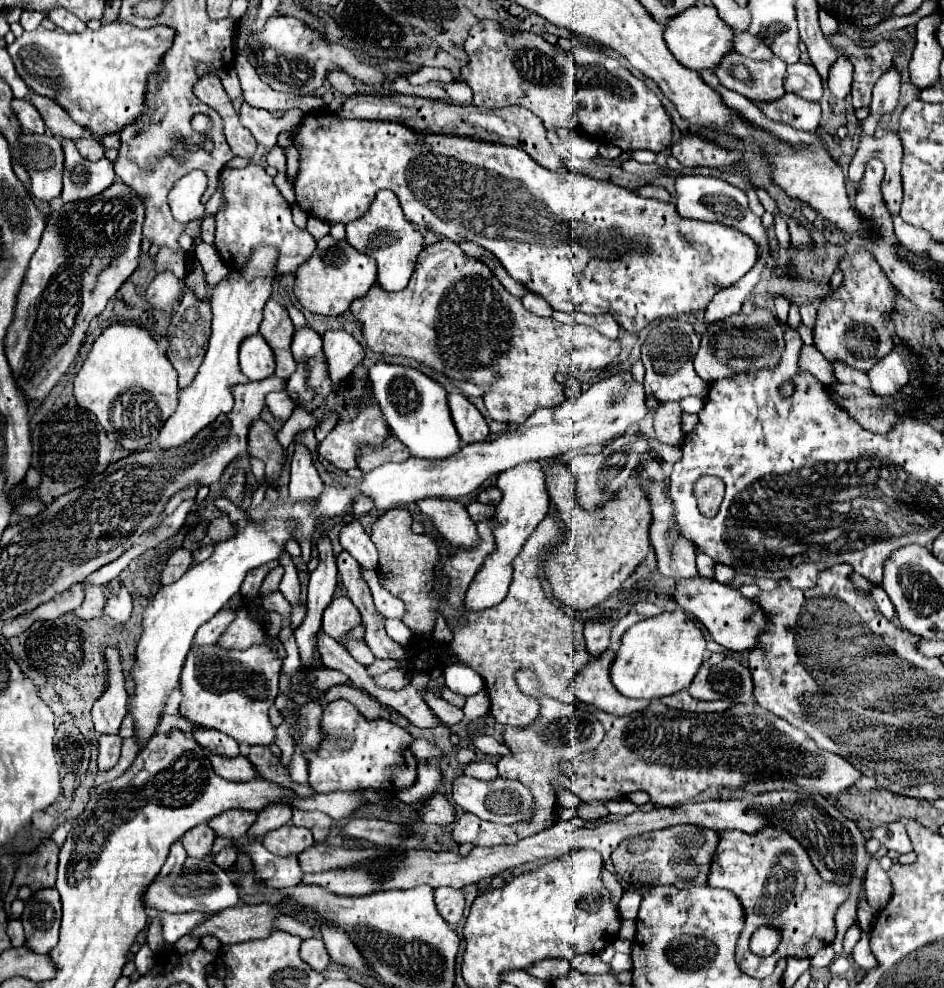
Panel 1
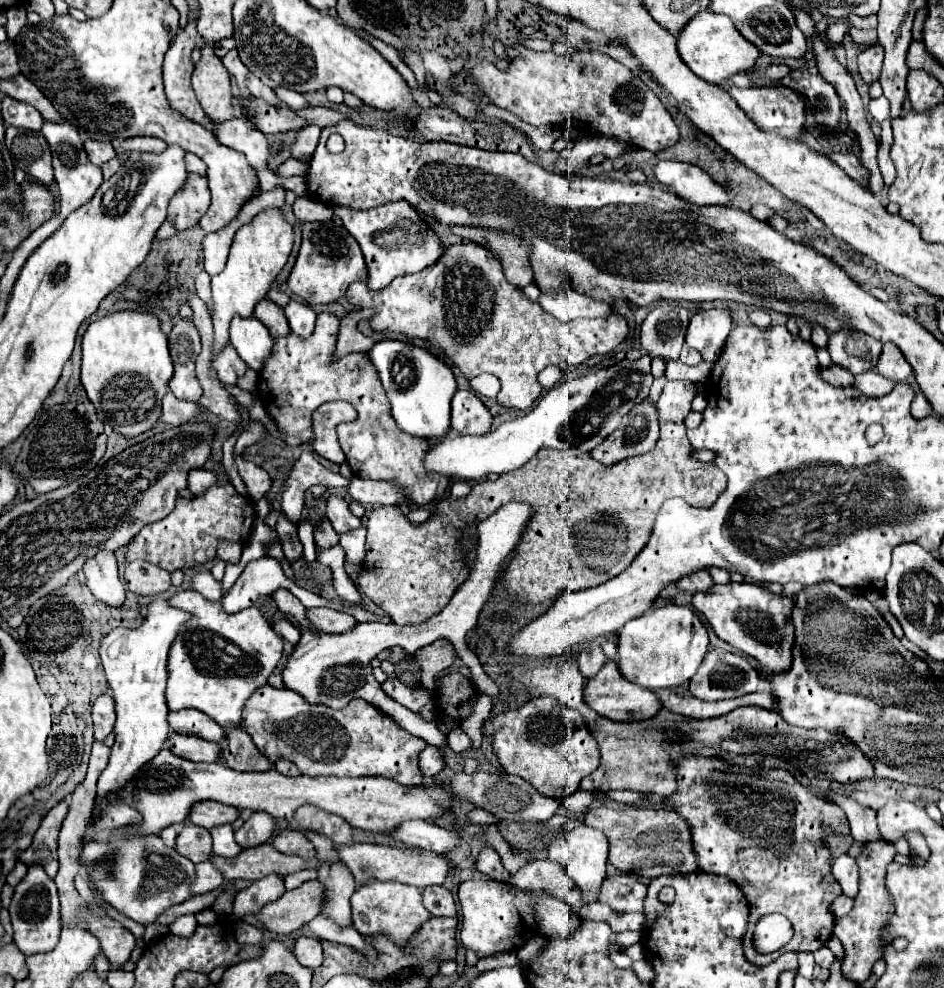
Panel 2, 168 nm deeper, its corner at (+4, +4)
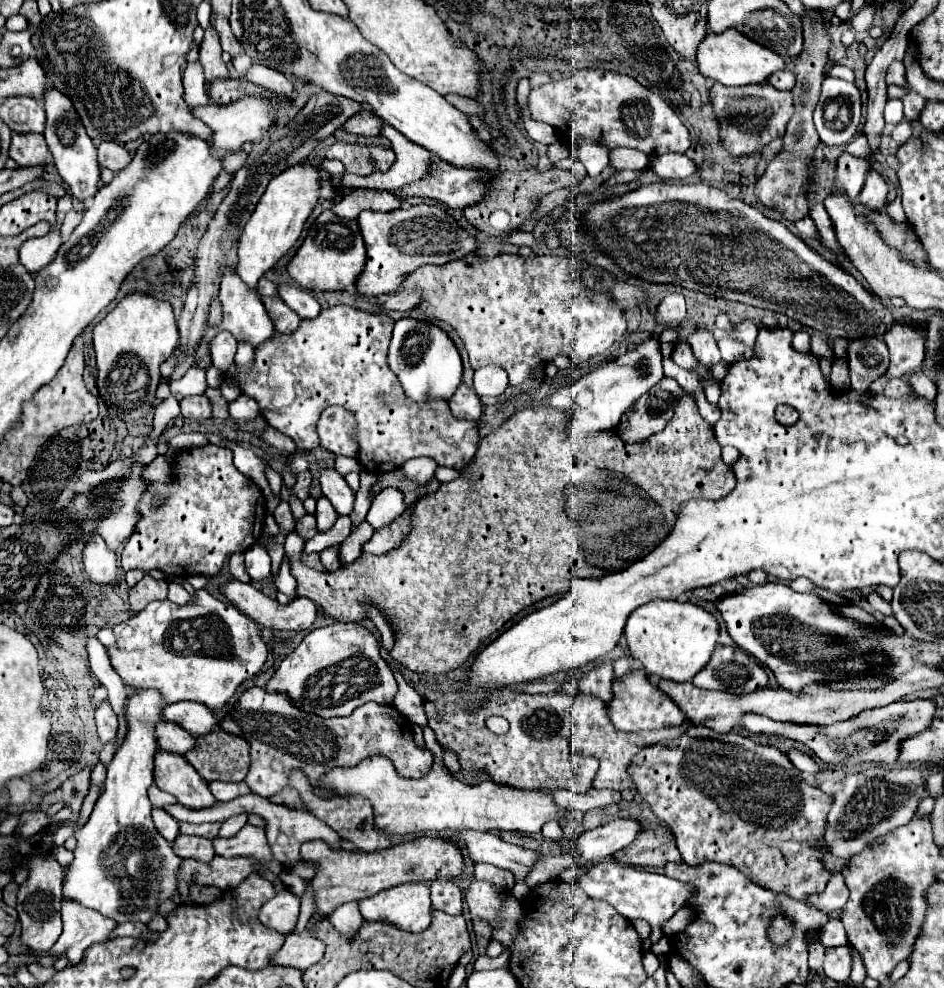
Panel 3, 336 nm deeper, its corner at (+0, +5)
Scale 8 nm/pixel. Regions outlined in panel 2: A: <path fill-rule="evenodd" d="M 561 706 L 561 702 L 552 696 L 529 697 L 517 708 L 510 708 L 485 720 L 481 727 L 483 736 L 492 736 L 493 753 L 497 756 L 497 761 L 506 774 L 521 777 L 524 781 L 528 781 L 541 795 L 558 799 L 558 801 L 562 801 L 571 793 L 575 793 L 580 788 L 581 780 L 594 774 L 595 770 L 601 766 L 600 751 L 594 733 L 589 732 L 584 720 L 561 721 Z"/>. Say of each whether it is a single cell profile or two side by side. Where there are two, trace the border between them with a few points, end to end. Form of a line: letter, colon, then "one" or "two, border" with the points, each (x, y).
A: one

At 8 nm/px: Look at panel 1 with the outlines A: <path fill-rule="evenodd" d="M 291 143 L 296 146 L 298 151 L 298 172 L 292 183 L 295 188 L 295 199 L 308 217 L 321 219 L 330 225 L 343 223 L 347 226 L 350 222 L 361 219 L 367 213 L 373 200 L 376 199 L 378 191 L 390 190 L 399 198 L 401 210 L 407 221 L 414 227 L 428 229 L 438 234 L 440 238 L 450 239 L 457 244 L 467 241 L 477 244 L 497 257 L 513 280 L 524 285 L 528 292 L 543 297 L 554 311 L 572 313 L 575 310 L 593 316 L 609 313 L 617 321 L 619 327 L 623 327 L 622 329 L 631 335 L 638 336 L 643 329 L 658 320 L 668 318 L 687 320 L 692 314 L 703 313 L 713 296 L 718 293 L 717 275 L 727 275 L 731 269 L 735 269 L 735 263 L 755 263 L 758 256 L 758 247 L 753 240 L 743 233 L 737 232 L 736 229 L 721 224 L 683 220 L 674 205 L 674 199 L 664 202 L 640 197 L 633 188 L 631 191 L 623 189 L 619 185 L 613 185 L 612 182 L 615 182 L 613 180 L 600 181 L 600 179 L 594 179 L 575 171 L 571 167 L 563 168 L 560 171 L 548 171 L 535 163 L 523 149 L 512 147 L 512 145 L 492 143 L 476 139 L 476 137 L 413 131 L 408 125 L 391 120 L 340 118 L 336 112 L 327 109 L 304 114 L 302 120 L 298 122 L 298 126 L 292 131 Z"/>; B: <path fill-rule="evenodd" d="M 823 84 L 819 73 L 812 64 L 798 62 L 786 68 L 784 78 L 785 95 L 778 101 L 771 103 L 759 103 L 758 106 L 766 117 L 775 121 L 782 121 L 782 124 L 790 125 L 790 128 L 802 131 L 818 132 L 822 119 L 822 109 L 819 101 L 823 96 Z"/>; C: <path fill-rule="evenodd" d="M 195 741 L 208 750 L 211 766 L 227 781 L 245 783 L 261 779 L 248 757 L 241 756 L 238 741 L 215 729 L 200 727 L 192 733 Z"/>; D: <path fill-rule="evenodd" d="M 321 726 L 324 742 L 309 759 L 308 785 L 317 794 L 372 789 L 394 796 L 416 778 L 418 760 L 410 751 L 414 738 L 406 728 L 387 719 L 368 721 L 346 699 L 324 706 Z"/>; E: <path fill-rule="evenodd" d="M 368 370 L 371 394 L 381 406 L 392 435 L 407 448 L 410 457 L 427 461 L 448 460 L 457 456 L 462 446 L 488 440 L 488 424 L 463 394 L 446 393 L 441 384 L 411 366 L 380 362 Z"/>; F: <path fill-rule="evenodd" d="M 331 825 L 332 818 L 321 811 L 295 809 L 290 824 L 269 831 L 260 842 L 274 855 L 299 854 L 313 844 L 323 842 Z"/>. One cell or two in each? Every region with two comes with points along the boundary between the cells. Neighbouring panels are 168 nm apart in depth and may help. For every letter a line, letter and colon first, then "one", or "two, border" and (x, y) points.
A: one
B: two, border (786, 93), (794, 93), (802, 98), (818, 102)
C: two, border (209, 753), (227, 757), (240, 756)
D: one
E: two, border (448, 394), (446, 398), (448, 410), (462, 445)
F: two, border (291, 824), (305, 826), (317, 842)

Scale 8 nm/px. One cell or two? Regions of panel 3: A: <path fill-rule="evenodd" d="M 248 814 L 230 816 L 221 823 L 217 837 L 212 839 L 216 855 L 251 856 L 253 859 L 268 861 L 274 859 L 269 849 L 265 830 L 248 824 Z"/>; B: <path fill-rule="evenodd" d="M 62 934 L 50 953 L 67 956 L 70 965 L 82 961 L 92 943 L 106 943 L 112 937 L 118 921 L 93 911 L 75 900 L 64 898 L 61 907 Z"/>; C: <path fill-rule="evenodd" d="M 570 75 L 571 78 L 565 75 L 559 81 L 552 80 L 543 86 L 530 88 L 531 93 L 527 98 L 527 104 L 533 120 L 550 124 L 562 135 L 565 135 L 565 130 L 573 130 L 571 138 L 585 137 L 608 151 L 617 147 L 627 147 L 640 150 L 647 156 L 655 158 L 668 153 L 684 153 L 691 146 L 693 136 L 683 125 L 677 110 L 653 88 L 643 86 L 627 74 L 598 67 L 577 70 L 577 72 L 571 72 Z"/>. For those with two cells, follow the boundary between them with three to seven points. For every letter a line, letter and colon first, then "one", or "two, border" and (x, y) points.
A: two, border (247, 823), (231, 837), (217, 837)
B: one
C: one

